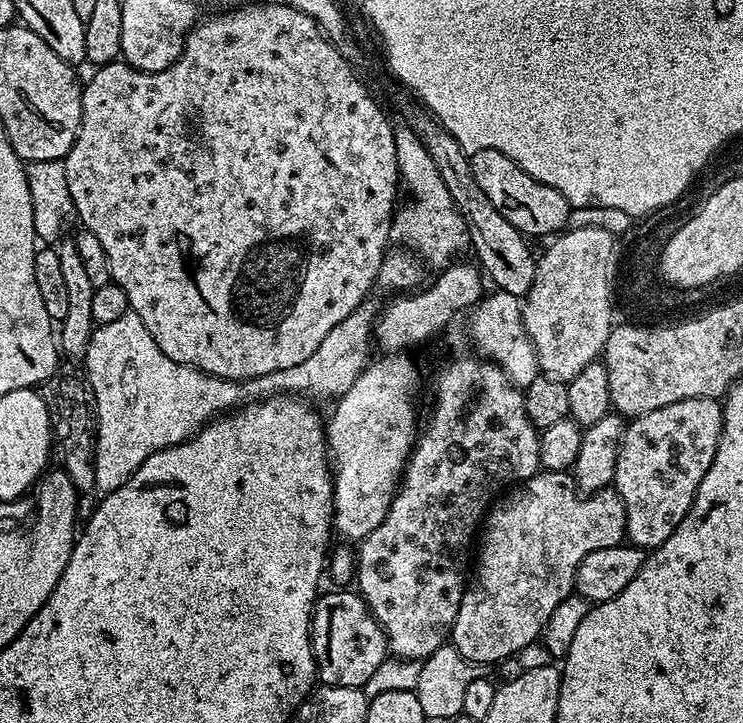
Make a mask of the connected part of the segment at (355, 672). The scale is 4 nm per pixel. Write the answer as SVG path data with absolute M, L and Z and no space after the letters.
M325 591L317 595L316 606L312 610L310 635L316 675L319 683L329 688L360 690L366 682L370 682L374 670L378 670L378 666L389 659L388 635L368 609L359 591L332 591L336 592Z

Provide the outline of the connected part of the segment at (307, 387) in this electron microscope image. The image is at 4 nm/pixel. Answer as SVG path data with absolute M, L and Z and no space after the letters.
M363 300L349 316L342 318L342 322L338 322L338 326L334 326L334 330L330 330L330 334L322 338L318 350L314 350L314 354L310 354L306 362L298 362L298 366L290 366L290 370L278 370L274 374L245 380L243 383L207 376L205 372L199 372L188 364L179 364L174 362L174 358L166 358L166 354L158 350L158 342L150 338L150 330L146 330L142 318L138 318L138 314L131 311L122 314L122 318L117 318L114 322L93 327L82 363L88 367L86 379L96 399L94 482L97 493L107 494L118 490L118 486L125 484L138 470L138 466L142 466L142 462L150 458L150 454L161 452L163 448L180 444L183 440L195 436L208 421L235 409L245 399L244 392L248 398L295 394L313 401L339 400L342 394L346 394L346 390L350 390L350 386L354 386L354 378L358 378L358 374L362 374L362 370L368 367L373 355L371 352L372 348L374 349L374 325L378 319L378 307L376 308L374 300Z

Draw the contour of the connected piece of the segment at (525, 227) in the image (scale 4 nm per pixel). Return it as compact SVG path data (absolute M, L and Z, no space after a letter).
M478 150L471 153L474 182L482 186L486 198L494 202L498 214L506 218L520 232L529 238L548 236L559 233L568 223L570 205L558 190L530 178L526 170L522 170L502 150Z

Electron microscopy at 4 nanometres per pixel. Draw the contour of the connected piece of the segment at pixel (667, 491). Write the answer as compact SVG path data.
M682 398L682 402L670 402L670 406L662 406L662 410L650 410L650 414L642 414L627 421L624 429L624 437L618 450L618 462L616 463L616 479L614 481L614 491L619 494L626 510L626 536L635 547L645 550L651 550L662 546L670 534L686 518L694 498L698 494L698 486L702 486L702 478L706 478L706 470L710 470L710 462L714 462L714 454L718 450L720 435L724 429L724 410L720 400L711 400L710 398Z

